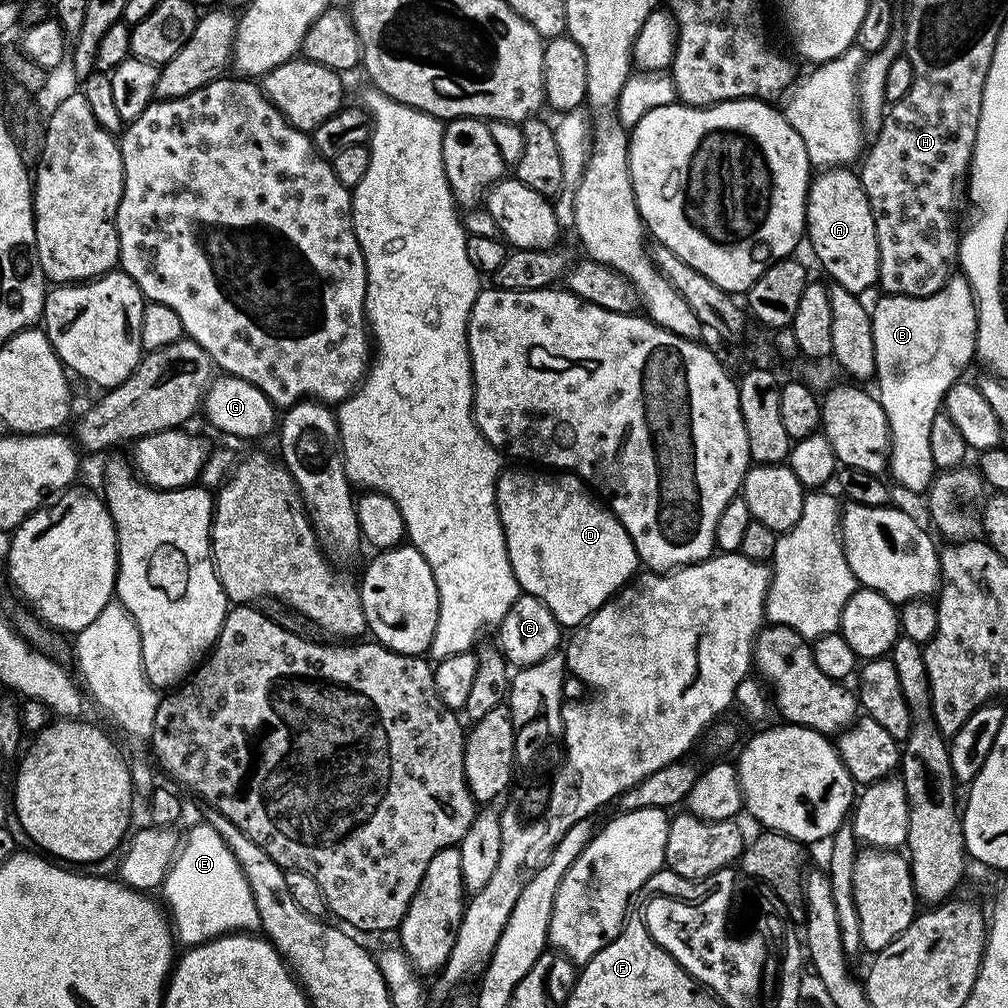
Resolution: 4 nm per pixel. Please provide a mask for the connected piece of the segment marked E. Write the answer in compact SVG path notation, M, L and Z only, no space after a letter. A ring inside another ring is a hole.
M207 822L194 825L189 830L188 837L183 837L182 843L164 876L162 892L164 892L165 900L163 903L166 905L166 912L170 917L175 939L179 943L181 940L184 946L202 944L205 940L211 940L212 937L221 934L251 933L260 928L258 906L254 906L254 894L250 890L242 866L238 866L234 854L226 846L226 842L222 842L218 830L211 828Z

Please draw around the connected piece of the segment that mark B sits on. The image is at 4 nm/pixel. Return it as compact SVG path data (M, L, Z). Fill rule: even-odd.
M953 274L948 281L929 296L881 295L876 308L871 309L874 326L874 358L876 359L875 379L880 380L878 399L888 419L892 435L890 453L890 476L902 487L924 494L936 476L938 469L930 454L930 426L934 418L941 415L944 396L952 385L961 379L968 363L976 356L976 297L962 274Z

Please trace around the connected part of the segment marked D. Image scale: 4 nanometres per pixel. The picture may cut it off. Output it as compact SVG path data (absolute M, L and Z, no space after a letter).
M568 470L554 475L558 476L501 471L496 482L496 509L504 531L508 561L521 589L541 600L561 626L572 630L593 616L607 600L623 589L620 587L624 583L625 587L637 575L638 557L634 542L624 527L595 495L592 497L588 493L587 483Z

